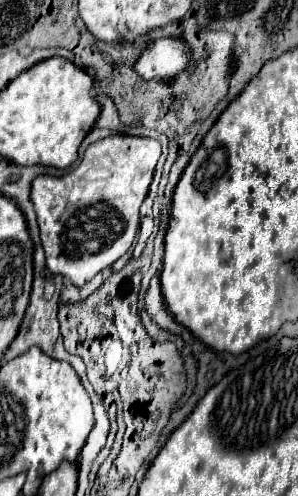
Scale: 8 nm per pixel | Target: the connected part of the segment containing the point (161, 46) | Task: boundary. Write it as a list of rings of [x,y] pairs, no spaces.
[[[158,38],[150,42],[134,64],[134,70],[144,78],[172,80],[188,64],[188,46],[174,38]]]

